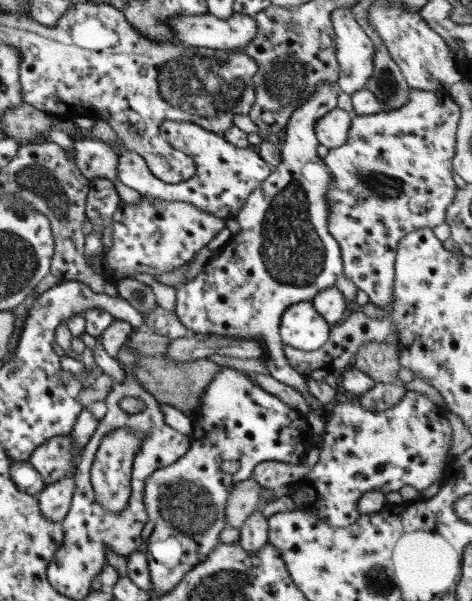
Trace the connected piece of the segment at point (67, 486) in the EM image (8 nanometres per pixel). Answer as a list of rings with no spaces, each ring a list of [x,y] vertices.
[[[73,473],[66,475],[55,483],[48,483],[36,495],[40,514],[47,521],[61,521],[68,512],[72,498],[74,479]]]

